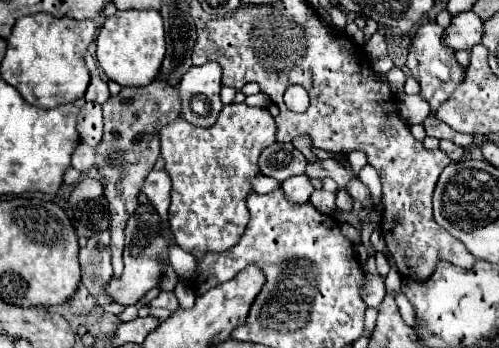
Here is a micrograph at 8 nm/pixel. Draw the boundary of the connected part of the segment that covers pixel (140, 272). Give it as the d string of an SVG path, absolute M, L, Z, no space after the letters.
M141 206L139 212L135 214L135 218L127 224L127 244L125 244L125 252L123 252L123 262L125 262L125 268L121 272L121 276L113 276L107 286L105 286L105 292L107 296L121 304L121 306L131 306L131 304L137 304L151 288L159 286L159 280L161 280L161 270L165 268L165 264L169 262L169 256L167 256L167 246L169 246L169 240L161 236L161 228L159 228L159 216L157 212L149 212L147 206Z

